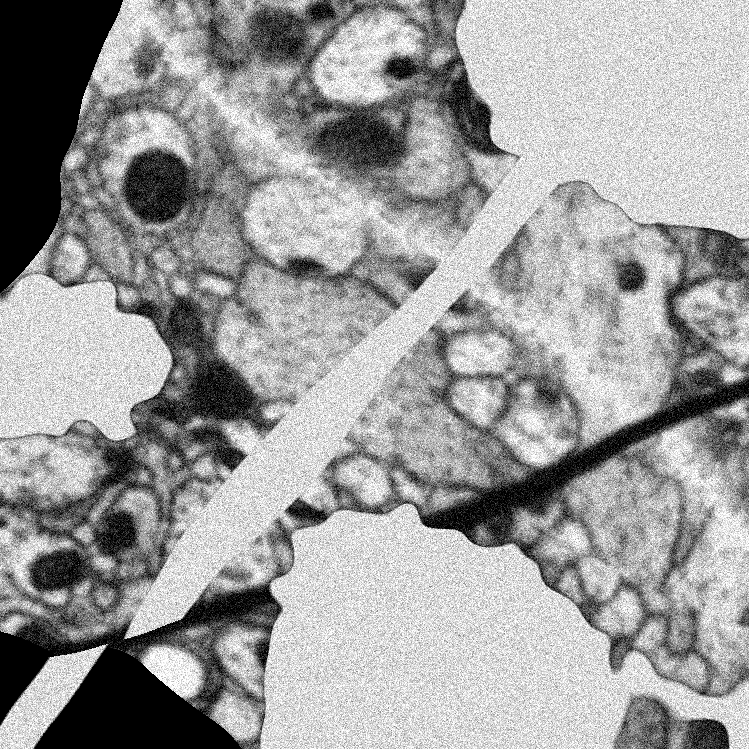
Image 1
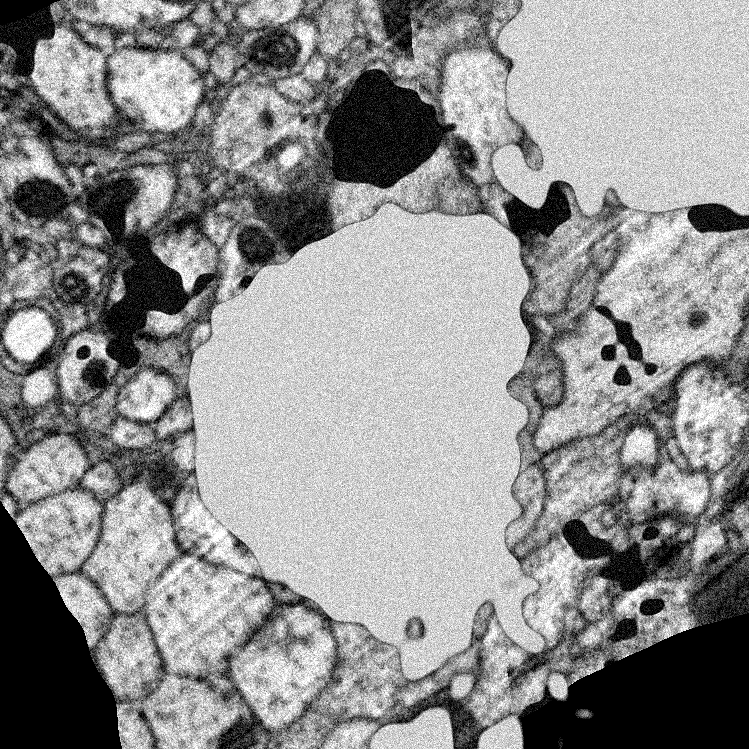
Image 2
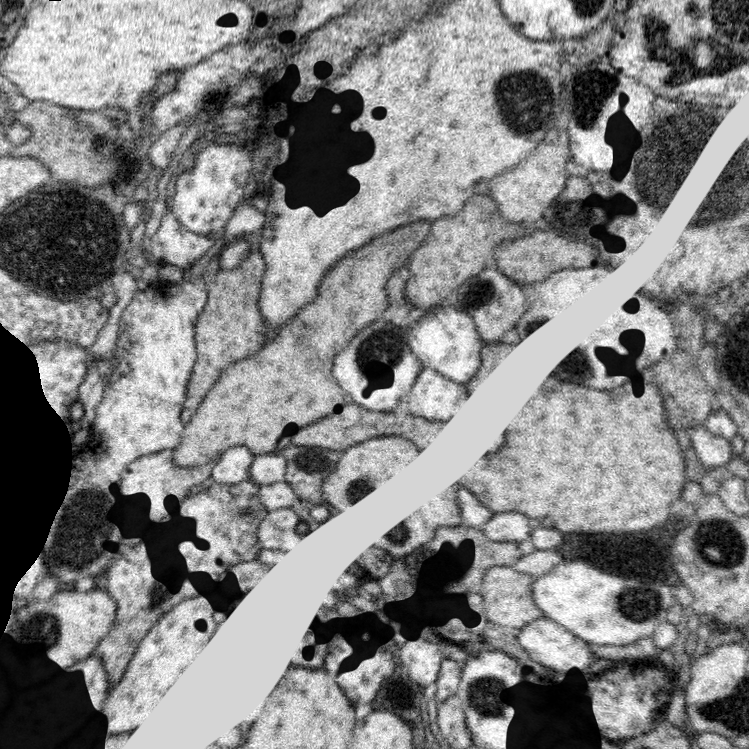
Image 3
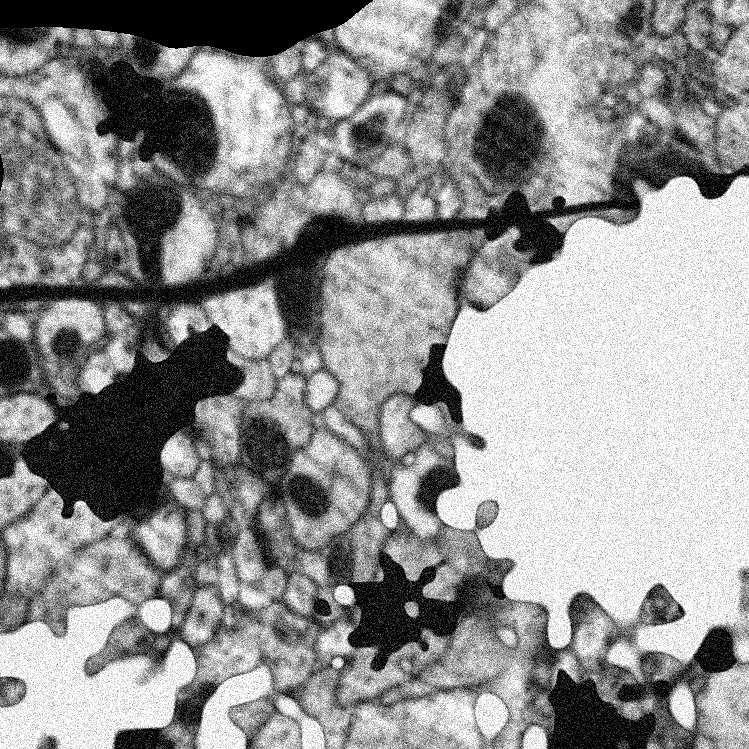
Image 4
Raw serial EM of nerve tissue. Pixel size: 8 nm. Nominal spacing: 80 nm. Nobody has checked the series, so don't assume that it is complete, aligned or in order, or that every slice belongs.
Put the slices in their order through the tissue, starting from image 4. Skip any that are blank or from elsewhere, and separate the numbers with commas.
4, 3, 2, 1

